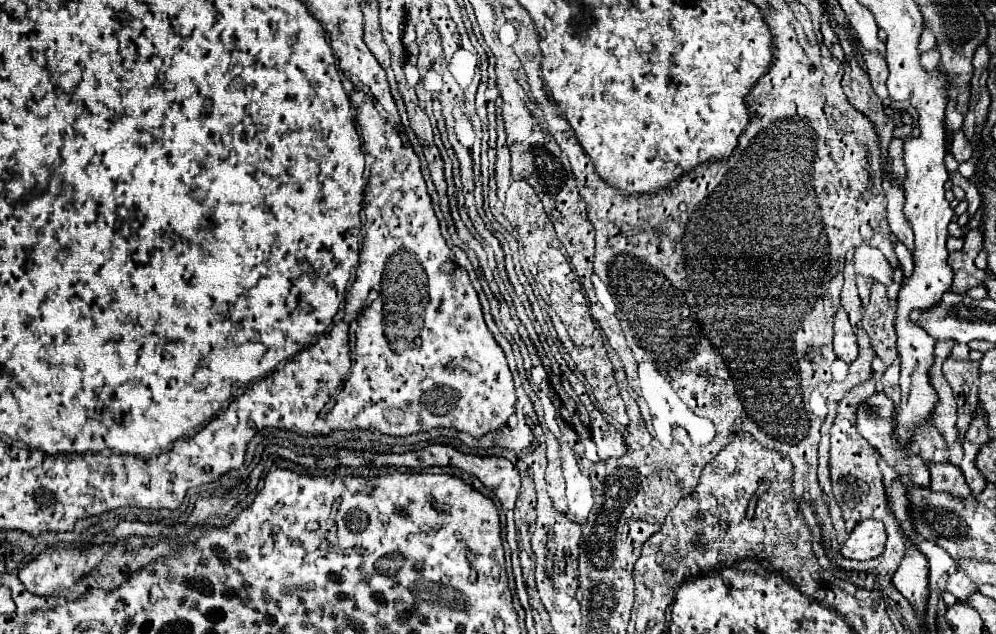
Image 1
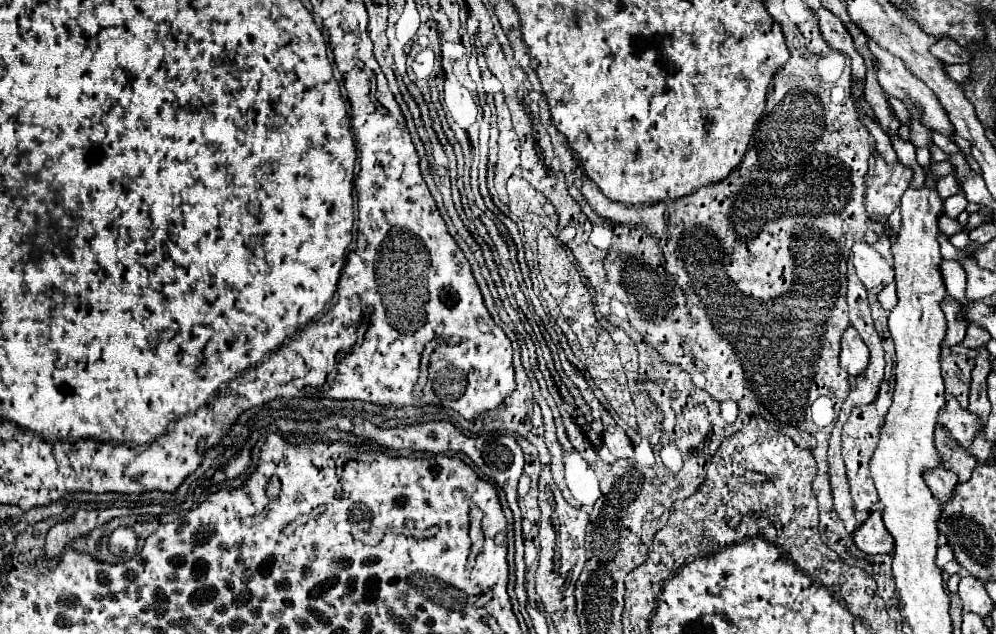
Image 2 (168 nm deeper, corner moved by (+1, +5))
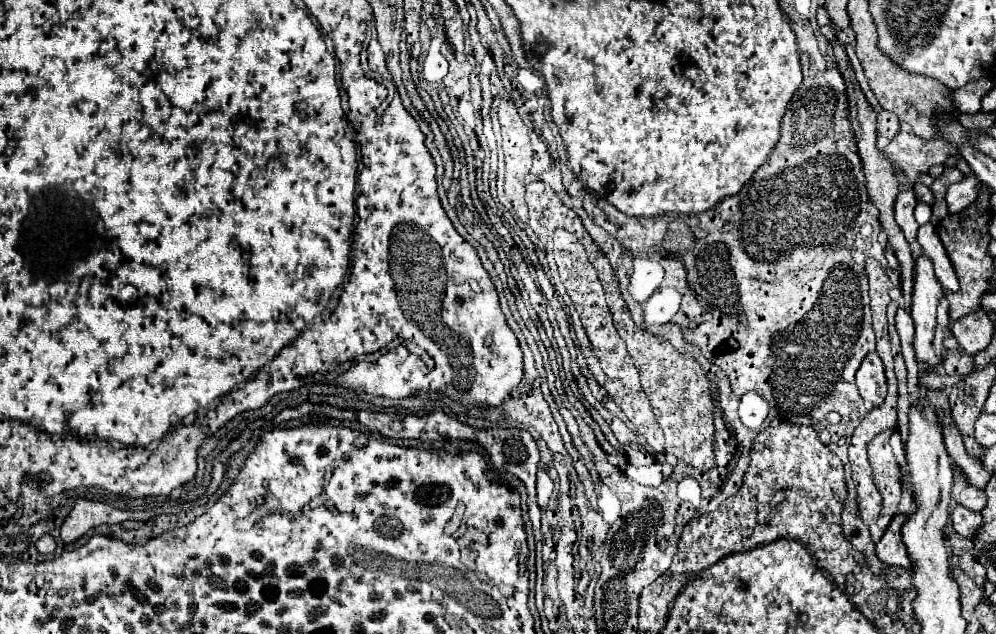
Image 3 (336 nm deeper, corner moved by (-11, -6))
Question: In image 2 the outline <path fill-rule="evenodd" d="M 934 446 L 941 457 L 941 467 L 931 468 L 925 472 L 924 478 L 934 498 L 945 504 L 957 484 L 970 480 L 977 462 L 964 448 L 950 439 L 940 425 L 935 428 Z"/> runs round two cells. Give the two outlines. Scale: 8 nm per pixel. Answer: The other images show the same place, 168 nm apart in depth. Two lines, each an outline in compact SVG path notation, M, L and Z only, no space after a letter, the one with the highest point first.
M940 425L935 428L934 446L941 457L941 466L955 473L957 484L970 480L973 469L976 468L976 459L950 439Z
M944 466L931 468L925 472L924 478L930 492L941 504L945 504L949 500L952 490L957 486L957 476Z

